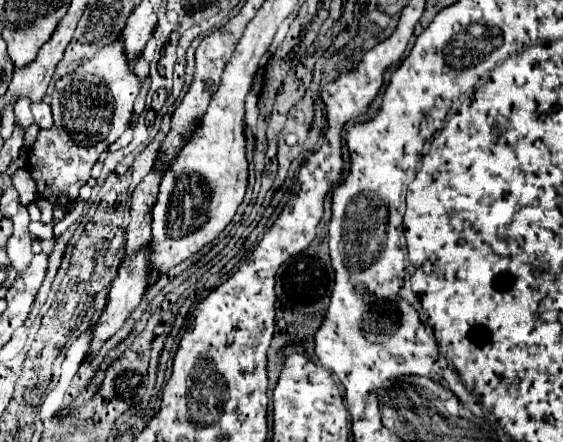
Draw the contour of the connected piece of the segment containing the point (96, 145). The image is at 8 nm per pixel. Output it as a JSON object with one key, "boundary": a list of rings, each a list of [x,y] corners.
{"boundary":[[[122,40],[108,44],[92,60],[56,82],[52,94],[54,126],[40,130],[34,146],[28,150],[28,170],[36,182],[38,196],[58,206],[78,198],[78,190],[88,182],[98,156],[128,130],[140,88],[136,74],[126,64]]]}

